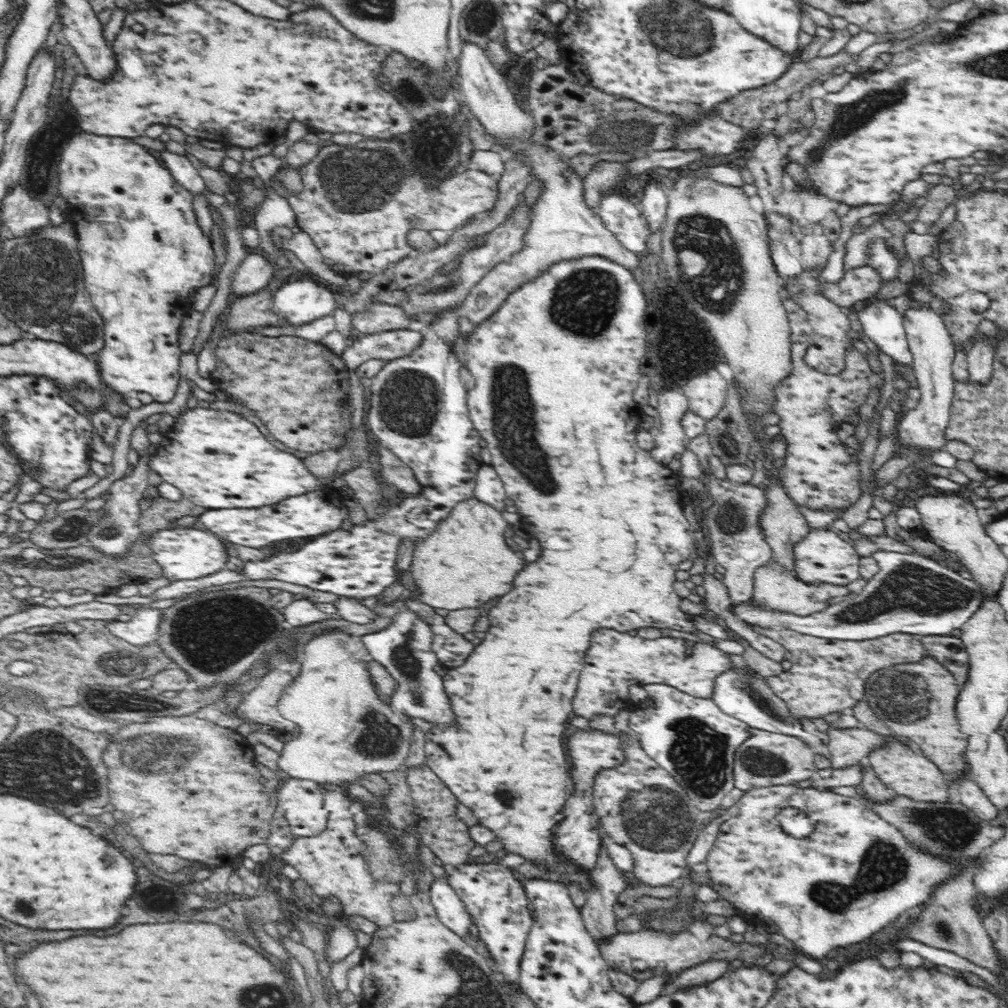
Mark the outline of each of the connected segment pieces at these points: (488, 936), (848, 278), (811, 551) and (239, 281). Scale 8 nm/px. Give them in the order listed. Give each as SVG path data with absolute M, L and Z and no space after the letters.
M500 862L464 863L453 868L447 867L444 880L457 892L473 918L481 941L492 955L496 976L519 987L520 962L534 922L533 913L528 909L528 898L521 888L522 883L514 877L511 869Z
M868 265L854 268L845 272L839 282L822 281L821 295L835 302L838 306L852 307L858 300L867 300L876 295L882 286L882 278L878 270Z
M812 529L804 540L794 544L794 571L796 577L806 584L828 583L847 585L860 578L860 556L853 543L844 541L834 531L828 529Z
M248 254L233 277L231 298L258 293L265 288L275 286L274 265L271 259L266 260L260 254Z

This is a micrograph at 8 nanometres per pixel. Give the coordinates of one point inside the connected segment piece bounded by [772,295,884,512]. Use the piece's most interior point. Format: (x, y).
(817, 473)

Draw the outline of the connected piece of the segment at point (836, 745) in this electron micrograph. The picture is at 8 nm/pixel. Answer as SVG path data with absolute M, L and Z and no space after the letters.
M860 726L859 728L833 728L827 731L832 769L854 767L865 762L872 750L885 743L885 737Z

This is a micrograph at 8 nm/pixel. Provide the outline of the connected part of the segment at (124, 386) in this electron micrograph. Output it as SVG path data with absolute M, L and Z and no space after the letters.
M84 131L76 134L74 138L70 138L62 148L60 164L58 164L57 194L62 194L62 198L69 205L66 219L72 223L77 232L79 257L82 259L82 266L84 266L84 285L87 293L91 296L91 301L103 318L104 348L96 353L98 373L100 373L102 383L106 383L106 387L110 391L116 391L116 393L123 395L131 390L136 390L147 392L156 402L170 402L178 390L178 384L180 384L179 360L183 352L178 347L178 330L180 330L182 316L176 314L179 317L172 318L170 312L166 312L166 310L178 310L180 304L184 304L184 300L188 300L188 294L192 294L198 288L211 285L214 260L216 260L211 240L202 231L202 227L198 225L193 208L194 195L184 186L181 186L144 146L135 144L133 140L128 138L96 136Z

